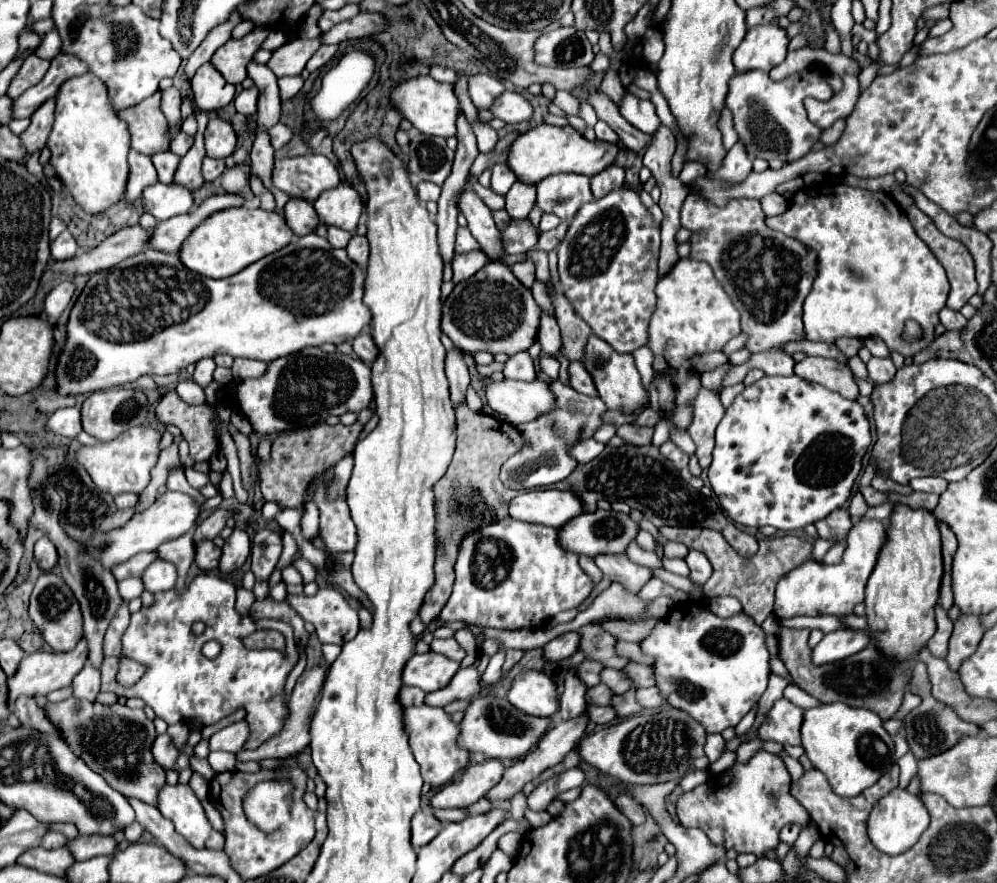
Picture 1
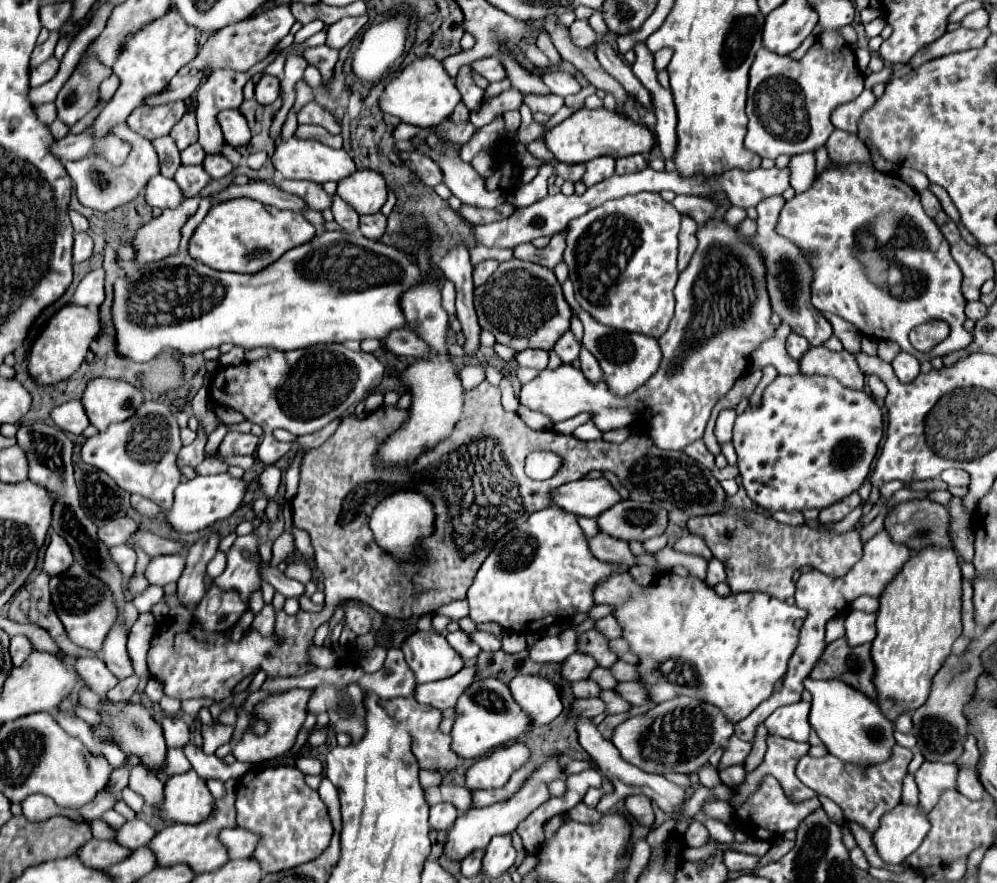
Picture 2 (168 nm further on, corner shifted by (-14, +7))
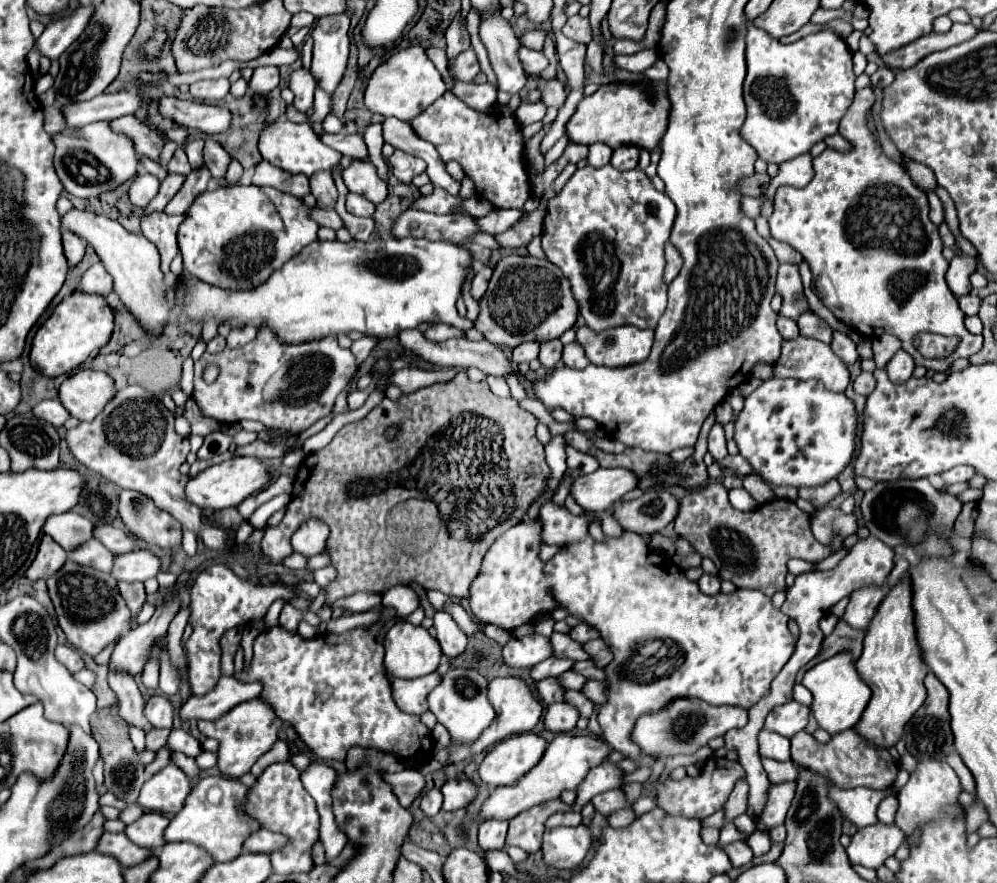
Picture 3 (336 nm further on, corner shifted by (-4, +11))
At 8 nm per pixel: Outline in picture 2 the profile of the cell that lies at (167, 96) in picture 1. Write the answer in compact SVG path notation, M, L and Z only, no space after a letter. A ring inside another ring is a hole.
M282 4L282 6L276 6L272 10L264 10L264 12L256 14L254 18L248 18L248 20L236 22L232 26L226 26L224 30L218 30L212 38L208 38L208 42L200 48L200 52L196 54L196 58L190 64L186 64L184 68L181 68L178 71L178 75L184 76L190 70L200 70L206 64L212 70L232 68L232 70L238 70L238 72L246 72L254 64L258 64L260 60L264 60L270 54L272 46L290 32L290 28L292 28L294 22L296 20L294 20L294 16L290 12L290 6Z

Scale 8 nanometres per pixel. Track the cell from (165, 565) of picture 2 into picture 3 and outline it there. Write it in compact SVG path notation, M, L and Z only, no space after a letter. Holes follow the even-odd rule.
M134 550L114 558L112 576L122 582L146 582L160 572L160 560L150 550Z

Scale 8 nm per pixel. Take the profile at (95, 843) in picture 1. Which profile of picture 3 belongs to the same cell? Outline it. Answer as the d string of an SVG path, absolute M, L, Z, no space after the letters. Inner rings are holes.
M146 812L142 818L126 826L126 836L138 846L150 846L154 852L160 852L166 844L164 830L170 820L158 812Z

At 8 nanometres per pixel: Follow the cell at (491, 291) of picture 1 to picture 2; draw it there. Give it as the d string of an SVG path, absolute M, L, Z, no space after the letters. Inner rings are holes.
M516 258L502 262L488 282L474 290L474 306L480 328L492 332L496 342L506 344L516 352L526 348L552 350L560 334L570 328L572 316L554 272Z

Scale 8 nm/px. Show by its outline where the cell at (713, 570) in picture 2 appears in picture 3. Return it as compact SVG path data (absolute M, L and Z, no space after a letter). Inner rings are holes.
M702 574L702 578L698 580L698 586L704 594L718 594L720 592L720 578L718 576L710 576L710 574Z

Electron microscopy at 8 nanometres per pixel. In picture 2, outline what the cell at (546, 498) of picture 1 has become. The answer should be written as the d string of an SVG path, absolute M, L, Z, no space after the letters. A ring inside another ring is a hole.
M582 478L554 488L550 492L550 500L554 506L576 516L596 518L604 510L612 508L620 500L620 496L606 478Z

